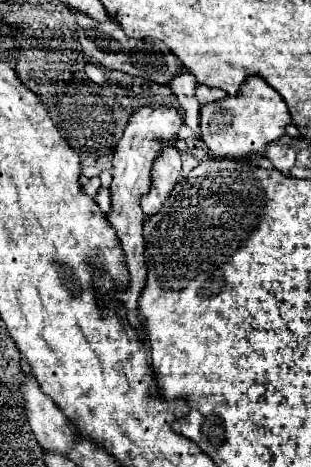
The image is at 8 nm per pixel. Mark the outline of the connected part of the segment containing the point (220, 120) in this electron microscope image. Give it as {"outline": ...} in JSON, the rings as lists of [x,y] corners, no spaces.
{"outline":[[[259,77],[247,79],[239,93],[237,97],[225,97],[201,107],[201,141],[207,145],[211,157],[247,159],[249,155],[263,155],[267,145],[281,139],[285,125],[291,123],[283,97]]]}

